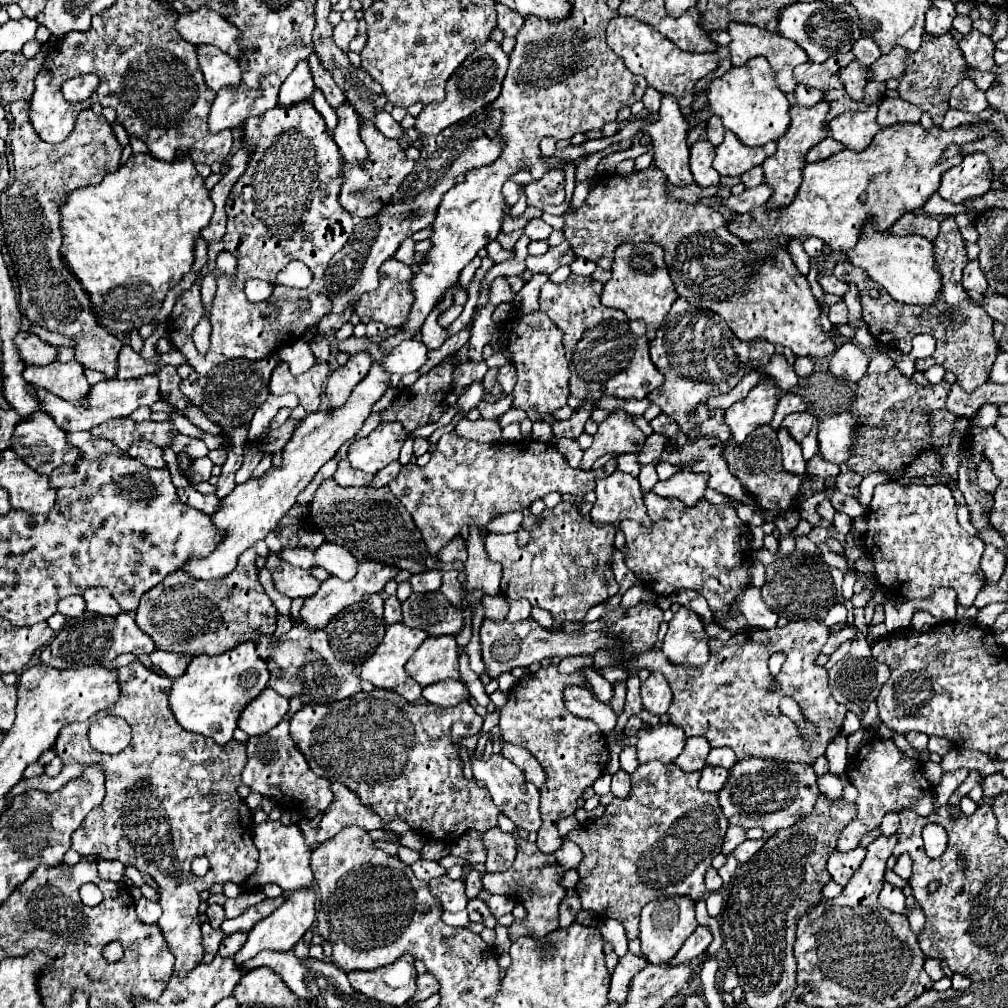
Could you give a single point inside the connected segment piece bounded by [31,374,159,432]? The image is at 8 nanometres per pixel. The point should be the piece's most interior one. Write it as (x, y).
(114, 398)

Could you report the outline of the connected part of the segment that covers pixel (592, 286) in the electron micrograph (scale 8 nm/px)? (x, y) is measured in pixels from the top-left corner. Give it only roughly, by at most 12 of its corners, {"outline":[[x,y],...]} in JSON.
{"outline":[[571,274],[541,288],[569,390],[641,400],[665,378],[643,322]]}

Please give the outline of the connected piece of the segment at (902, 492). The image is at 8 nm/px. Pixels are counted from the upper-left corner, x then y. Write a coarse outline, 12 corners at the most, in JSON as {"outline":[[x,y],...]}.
{"outline":[[875,486],[863,542],[885,590],[971,606],[985,544],[947,486]]}

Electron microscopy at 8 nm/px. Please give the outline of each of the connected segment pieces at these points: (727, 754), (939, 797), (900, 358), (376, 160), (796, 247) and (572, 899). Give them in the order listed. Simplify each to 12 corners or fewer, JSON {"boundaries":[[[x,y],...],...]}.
{"boundaries":[[[711,748],[707,766],[731,768],[737,762],[733,750]],[[959,768],[943,774],[935,786],[933,812],[947,804],[955,788],[967,778],[969,770]],[[889,350],[903,376],[915,374],[913,354]],[[361,126],[365,164],[345,164],[339,202],[369,218],[415,162],[397,140]],[[789,240],[791,254],[799,272],[807,276],[809,256],[799,240]],[[567,890],[559,906],[561,928],[571,926],[581,910],[575,890]]]}

